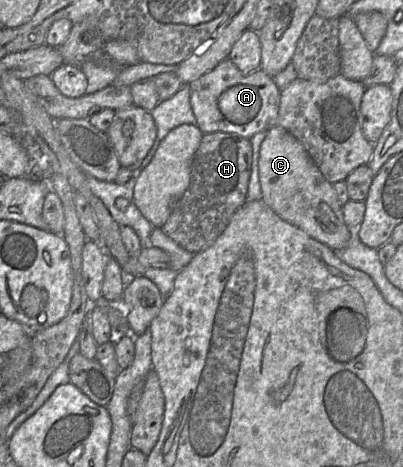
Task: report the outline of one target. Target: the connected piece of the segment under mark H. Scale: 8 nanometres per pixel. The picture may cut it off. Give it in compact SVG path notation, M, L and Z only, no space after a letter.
M203 134L194 154L190 182L174 203L161 230L183 249L196 254L213 243L228 225L233 214L247 201L252 164L249 139L237 134Z

